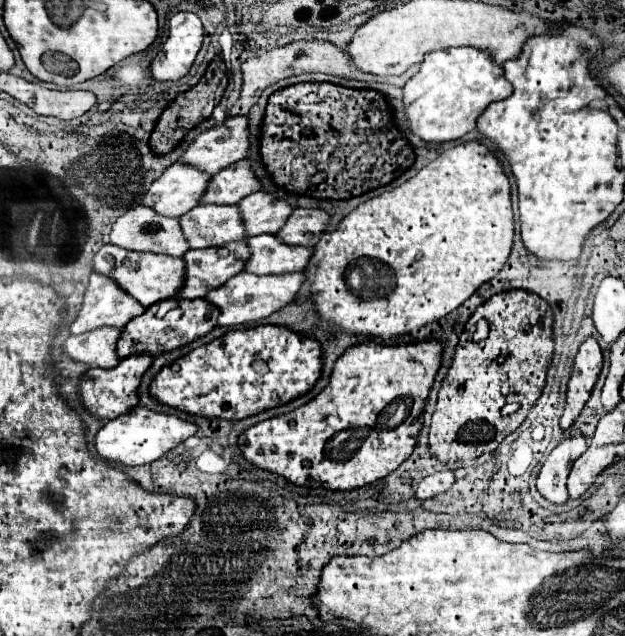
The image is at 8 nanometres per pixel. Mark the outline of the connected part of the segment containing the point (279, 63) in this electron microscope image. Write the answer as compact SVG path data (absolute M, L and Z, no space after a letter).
M293 41L285 47L277 47L273 51L249 57L243 65L241 65L241 73L243 73L243 89L241 89L241 97L237 99L237 103L227 111L227 117L235 117L235 115L247 115L249 109L257 103L257 99L261 97L261 91L267 89L269 85L275 85L281 79L287 79L291 75L301 75L301 73L327 73L327 75L337 75L343 79L355 79L355 81L383 81L383 83L393 83L393 85L405 85L409 79L409 71L399 75L399 77L375 77L375 75L367 75L363 71L359 71L353 61L349 61L349 55L341 49L337 49L335 45L327 43L327 41Z

